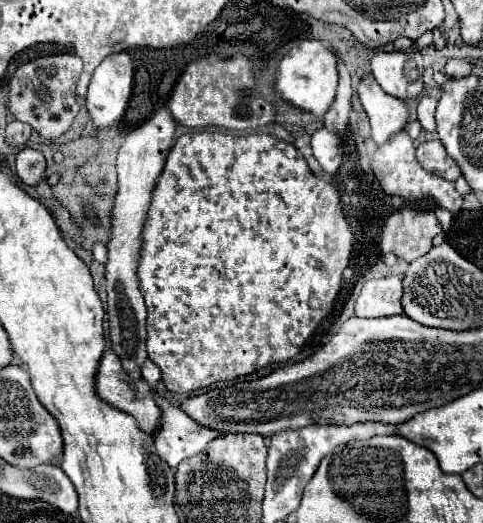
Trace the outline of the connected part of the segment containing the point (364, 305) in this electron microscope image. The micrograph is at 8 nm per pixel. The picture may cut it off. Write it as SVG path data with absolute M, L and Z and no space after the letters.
M386 276L370 280L356 302L356 316L360 318L378 318L402 314L400 308L402 296L402 276Z

